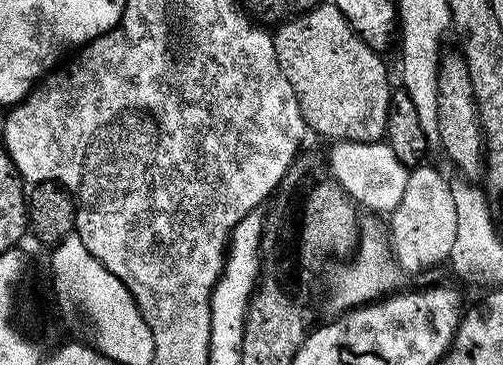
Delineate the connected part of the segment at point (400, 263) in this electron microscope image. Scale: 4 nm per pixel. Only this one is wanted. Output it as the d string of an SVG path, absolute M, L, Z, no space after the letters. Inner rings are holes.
M417 165L409 171L409 180L403 189L403 199L399 205L388 216L389 235L388 242L397 266L402 272L421 271L424 267L433 267L436 263L445 263L451 253L451 245L455 245L455 229L457 228L457 218L455 217L455 201L453 200L453 188L450 180L444 179L433 167Z

